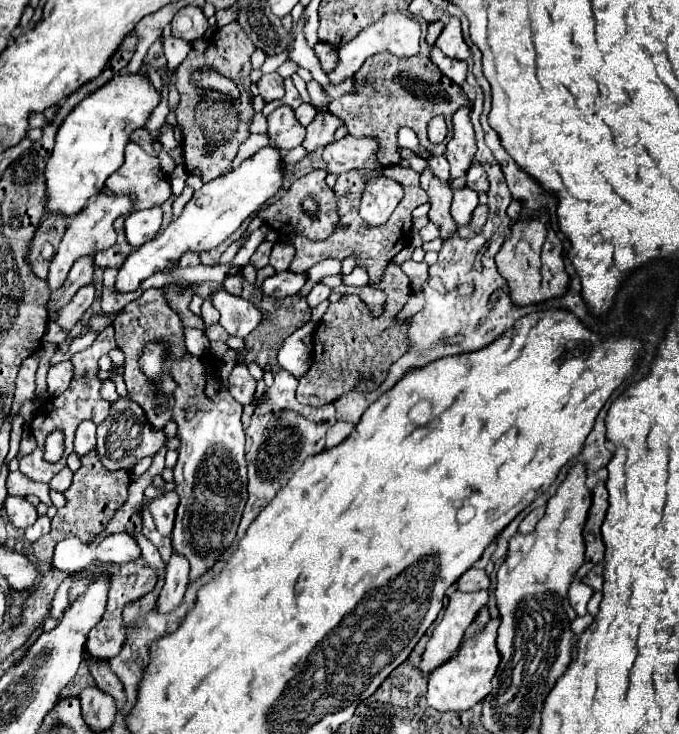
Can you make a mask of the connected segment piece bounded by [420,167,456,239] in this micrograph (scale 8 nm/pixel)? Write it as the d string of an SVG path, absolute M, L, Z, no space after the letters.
M426 167L422 171L420 185L430 195L429 219L432 219L434 223L438 223L442 227L444 239L452 237L452 231L456 231L456 225L454 225L454 221L450 217L450 203L452 203L452 189L450 189L450 185L446 181L440 181L430 171L430 167Z

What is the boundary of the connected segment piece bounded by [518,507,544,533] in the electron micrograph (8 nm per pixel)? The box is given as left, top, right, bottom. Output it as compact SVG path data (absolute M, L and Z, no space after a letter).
M536 507L534 511L530 511L530 513L524 517L524 521L520 523L518 531L520 531L520 533L530 533L530 531L534 531L534 527L536 527L536 523L542 519L542 515L544 515L544 507Z

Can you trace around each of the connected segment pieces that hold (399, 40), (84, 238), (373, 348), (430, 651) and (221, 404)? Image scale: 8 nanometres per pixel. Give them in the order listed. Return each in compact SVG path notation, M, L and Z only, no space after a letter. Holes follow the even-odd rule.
M388 13L380 21L372 23L366 29L362 29L350 43L346 43L346 45L342 45L338 49L340 61L338 61L336 69L328 77L330 77L332 83L340 83L344 77L354 75L362 67L366 57L376 55L380 51L390 51L390 53L394 53L398 57L412 57L412 55L418 53L418 39L420 39L420 25L414 19L410 19L406 15L400 15L400 13Z
M112 193L106 195L98 195L98 199L90 199L90 203L86 203L86 207L80 211L80 217L72 217L70 225L66 229L66 235L60 241L60 247L52 259L50 265L50 273L48 273L48 287L50 291L56 291L62 287L62 283L66 283L66 275L72 267L72 263L82 257L84 253L98 253L102 249L108 249L110 245L114 245L116 241L116 233L114 233L114 219L120 215L126 215L132 211L132 205L128 201L128 197L116 197Z
M392 261L390 267L386 267L386 271L382 273L382 281L380 283L370 283L372 289L380 289L386 295L386 305L380 317L374 317L368 311L368 305L358 297L358 295L344 295L340 301L330 303L328 311L324 313L324 317L318 323L318 329L314 333L314 359L310 365L310 371L300 377L300 385L296 391L296 399L304 405L326 405L336 401L342 393L358 389L358 391L374 391L384 379L386 373L390 369L390 365L400 359L400 355L406 353L408 349L408 341L406 341L406 323L404 325L392 325L392 319L396 317L396 313L402 309L402 305L408 301L410 295L410 281L408 277L402 273L402 269Z
M482 589L478 593L462 593L456 591L450 597L450 603L446 607L446 613L440 621L440 625L434 629L432 639L426 645L426 651L422 655L420 669L422 673L430 673L444 661L456 655L464 631L470 627L470 623L476 619L478 611L488 603L488 591Z
M186 353L184 359L174 365L172 375L178 383L178 389L174 391L176 403L172 419L178 423L180 435L178 463L174 467L180 505L172 531L172 549L190 561L190 581L196 581L216 565L236 539L242 509L248 499L244 461L246 435L240 421L242 405L232 399L226 389L220 389L220 379L214 367L206 369L200 363L200 357ZM184 405L198 407L192 419L186 419L188 407Z

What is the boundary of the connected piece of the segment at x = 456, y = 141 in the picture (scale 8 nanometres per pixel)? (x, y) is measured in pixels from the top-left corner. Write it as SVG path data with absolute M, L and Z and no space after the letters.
M460 107L454 113L454 137L450 139L446 153L444 153L452 167L450 179L466 175L466 171L470 169L474 161L476 143L474 143L474 127L470 121L470 111L472 111L470 107Z

